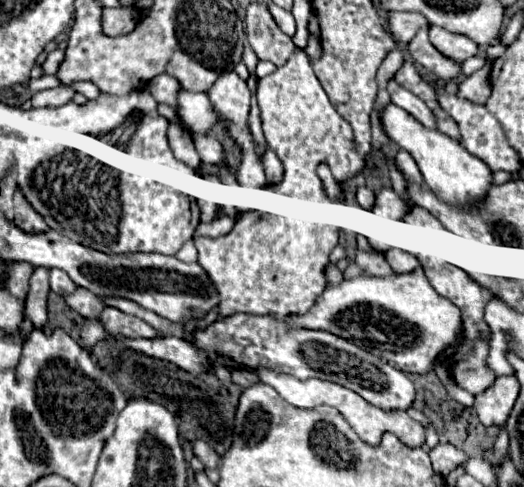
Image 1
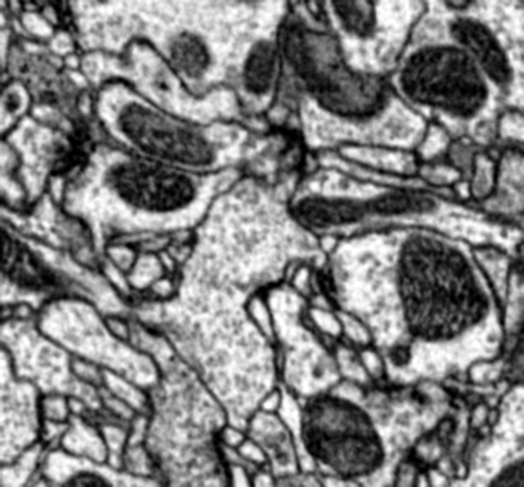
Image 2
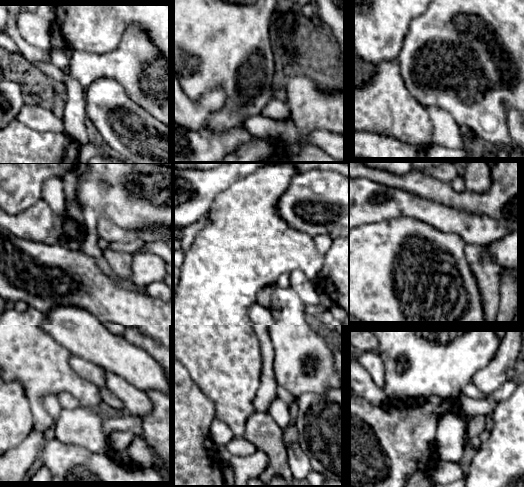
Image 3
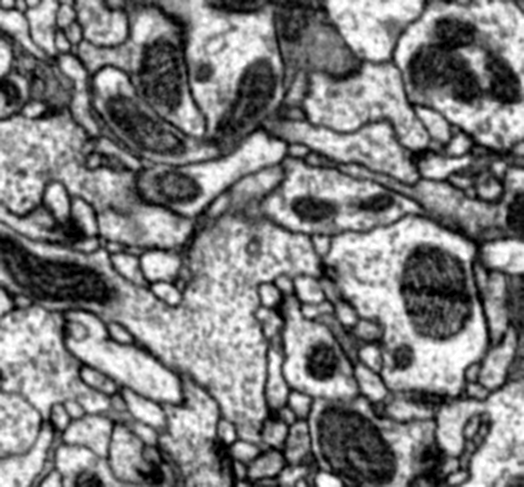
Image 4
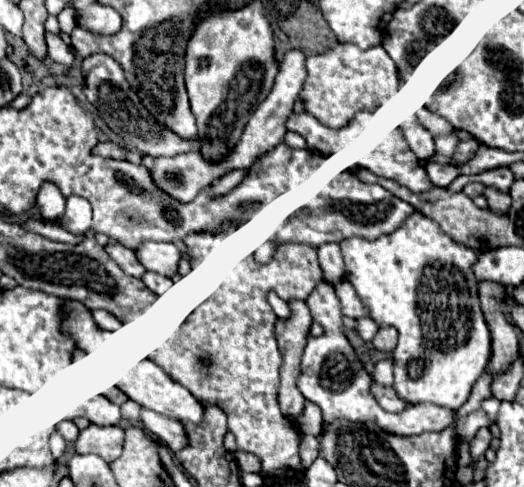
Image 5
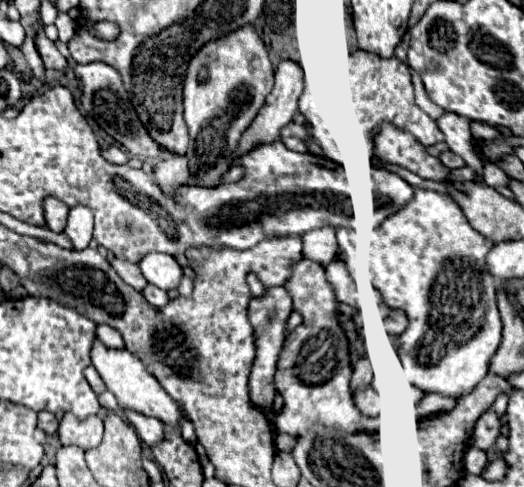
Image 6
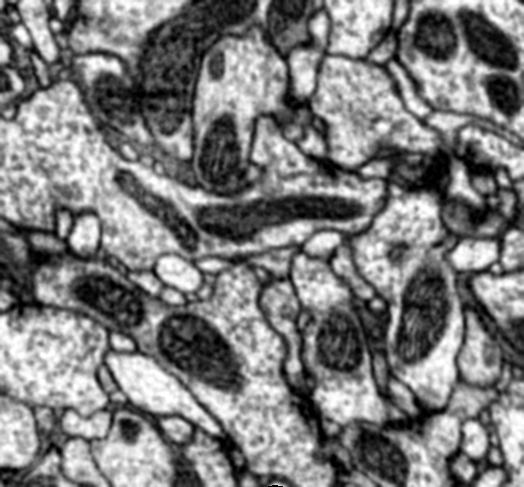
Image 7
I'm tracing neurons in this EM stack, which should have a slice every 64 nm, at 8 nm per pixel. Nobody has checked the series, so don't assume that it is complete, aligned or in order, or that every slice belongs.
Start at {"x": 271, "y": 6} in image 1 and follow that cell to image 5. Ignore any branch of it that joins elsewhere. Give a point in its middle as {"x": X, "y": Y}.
{"x": 249, "y": 463}

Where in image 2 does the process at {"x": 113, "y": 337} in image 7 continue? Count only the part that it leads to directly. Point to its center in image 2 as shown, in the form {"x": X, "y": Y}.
{"x": 117, "y": 326}

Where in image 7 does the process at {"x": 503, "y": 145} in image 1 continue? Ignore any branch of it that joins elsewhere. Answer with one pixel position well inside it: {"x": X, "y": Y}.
{"x": 49, "y": 359}

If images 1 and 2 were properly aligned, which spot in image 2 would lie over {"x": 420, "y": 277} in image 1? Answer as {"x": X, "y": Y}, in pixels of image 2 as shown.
{"x": 99, "y": 238}

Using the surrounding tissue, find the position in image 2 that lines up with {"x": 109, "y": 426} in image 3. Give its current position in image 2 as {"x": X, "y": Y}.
{"x": 115, "y": 433}

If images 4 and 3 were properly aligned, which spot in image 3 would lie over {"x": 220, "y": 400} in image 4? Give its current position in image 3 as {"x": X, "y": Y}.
{"x": 211, "y": 398}

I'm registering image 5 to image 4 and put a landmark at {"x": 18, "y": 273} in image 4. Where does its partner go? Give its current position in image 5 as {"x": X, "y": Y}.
{"x": 6, "y": 260}

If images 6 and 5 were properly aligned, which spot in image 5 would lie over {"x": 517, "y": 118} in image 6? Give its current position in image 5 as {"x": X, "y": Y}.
{"x": 515, "y": 128}

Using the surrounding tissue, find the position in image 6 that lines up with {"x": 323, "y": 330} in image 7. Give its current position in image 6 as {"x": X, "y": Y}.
{"x": 309, "y": 338}

